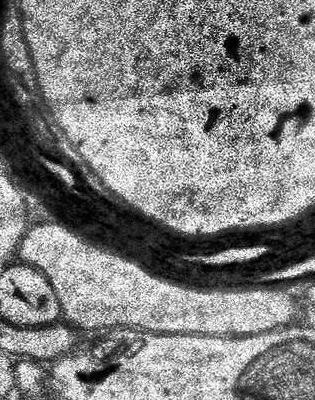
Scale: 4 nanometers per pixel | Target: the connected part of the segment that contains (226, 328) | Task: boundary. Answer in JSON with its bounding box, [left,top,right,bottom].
[17,222,298,336]

